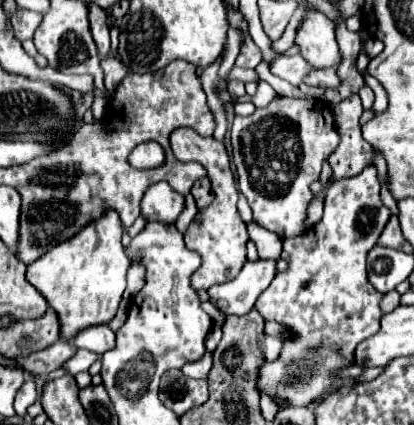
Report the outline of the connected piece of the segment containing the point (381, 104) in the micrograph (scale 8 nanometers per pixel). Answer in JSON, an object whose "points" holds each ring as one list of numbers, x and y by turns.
{"points":[[366,74,366,84,374,90,374,94,376,94,376,102,374,102,374,114,382,114,382,112,386,112,386,108,388,108,388,100,386,100,386,92,384,92,384,88,378,84,378,80,374,80,370,74]]}

